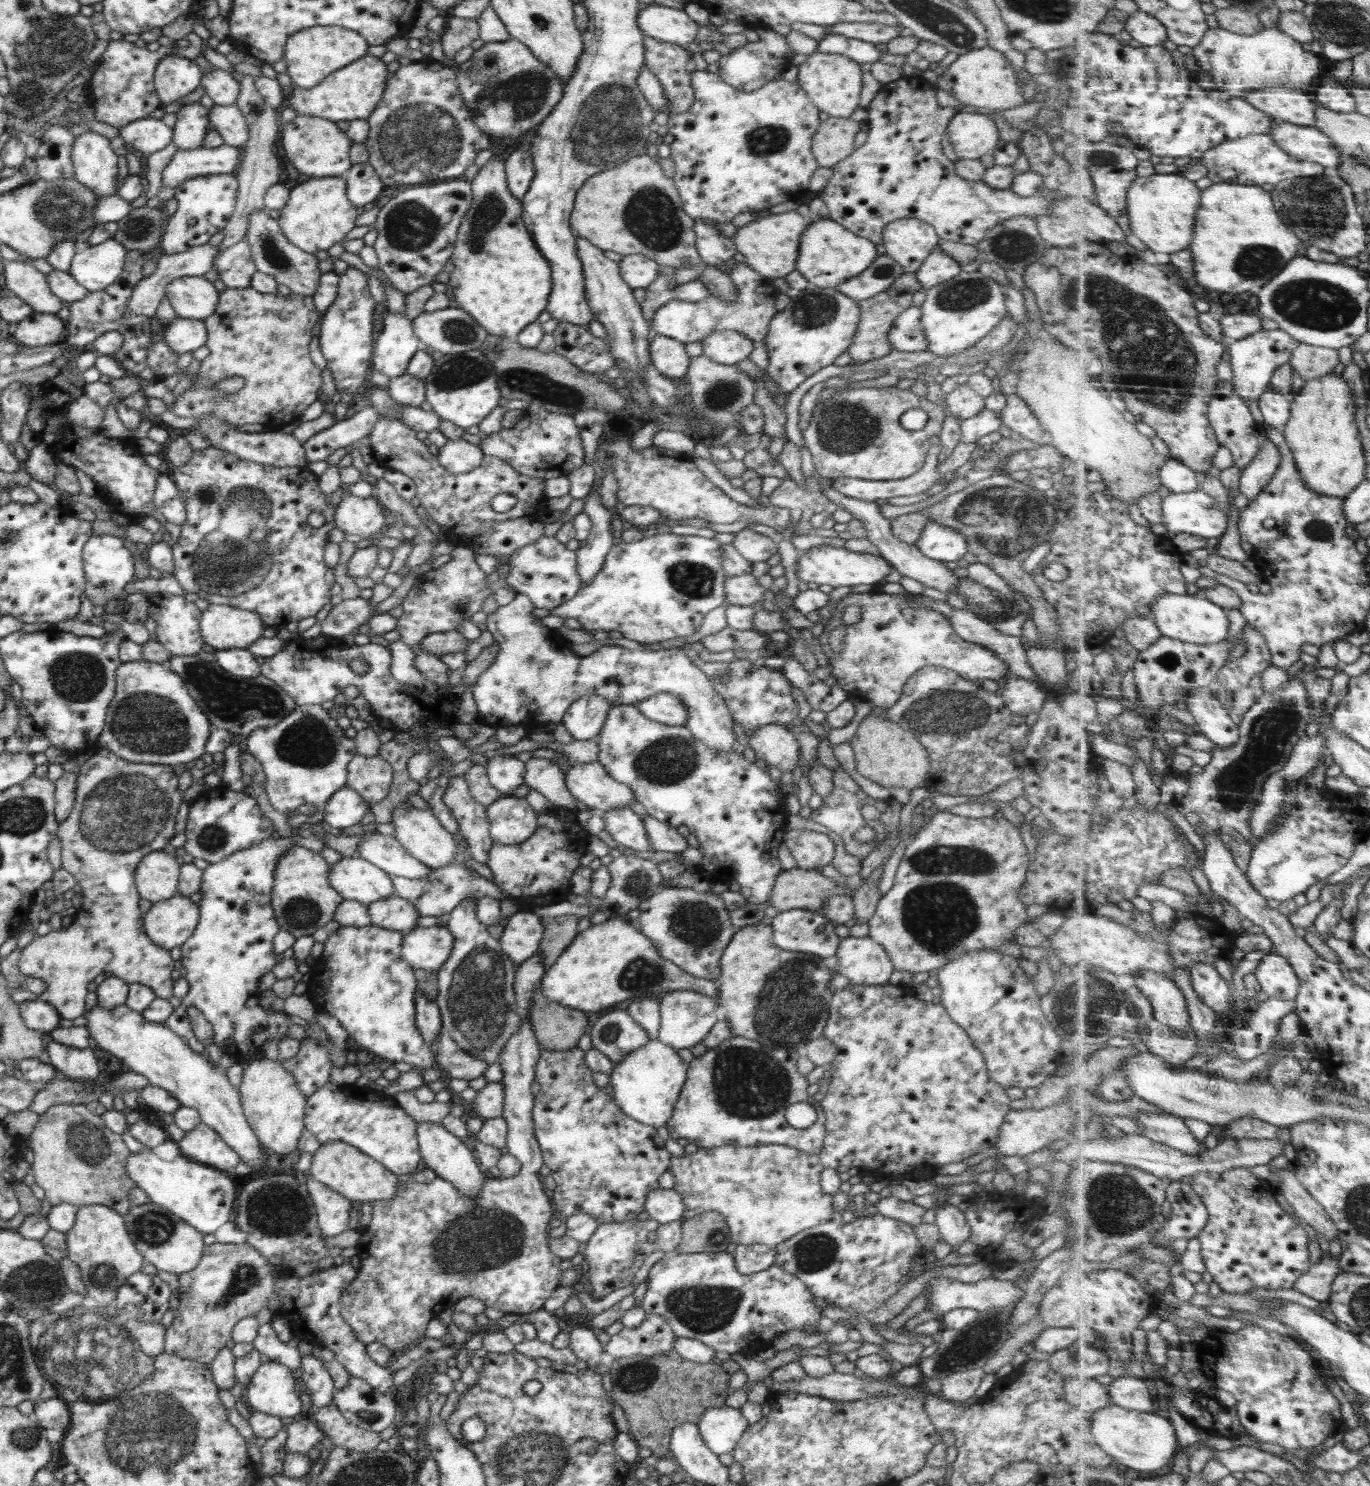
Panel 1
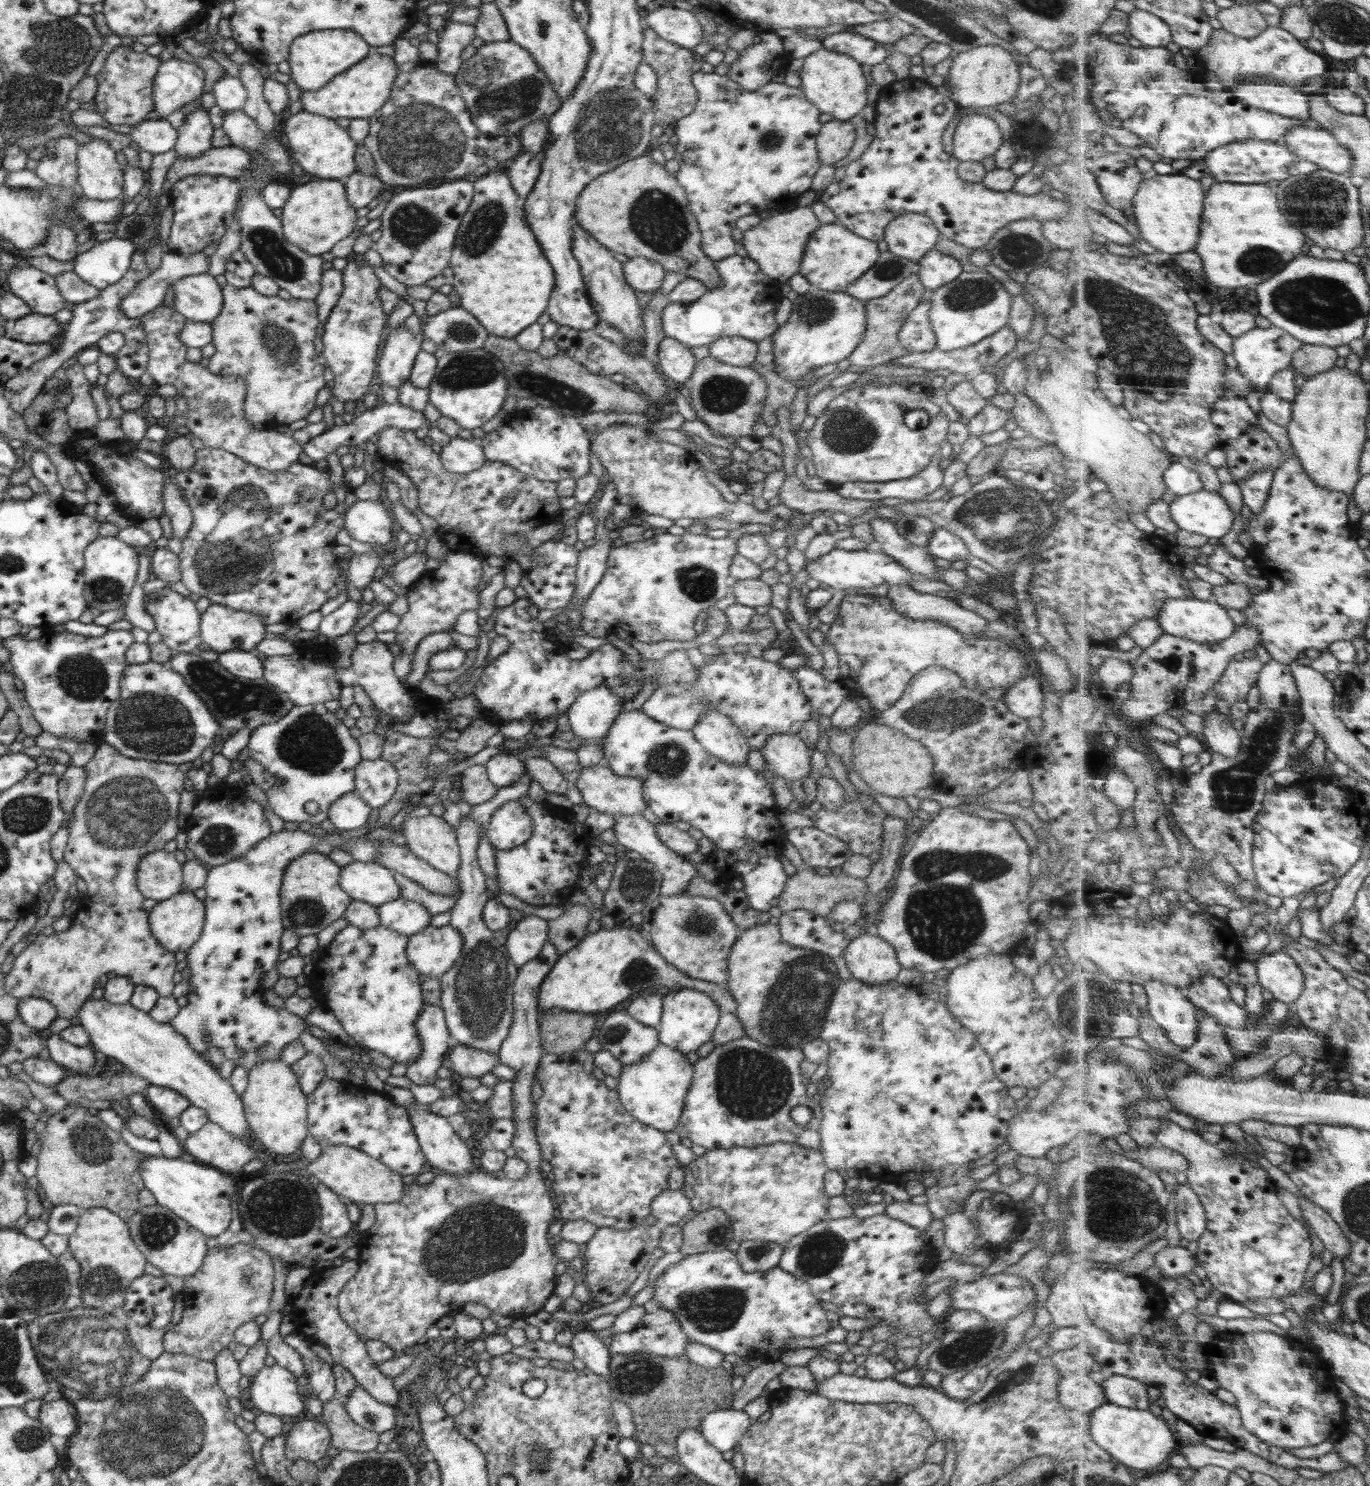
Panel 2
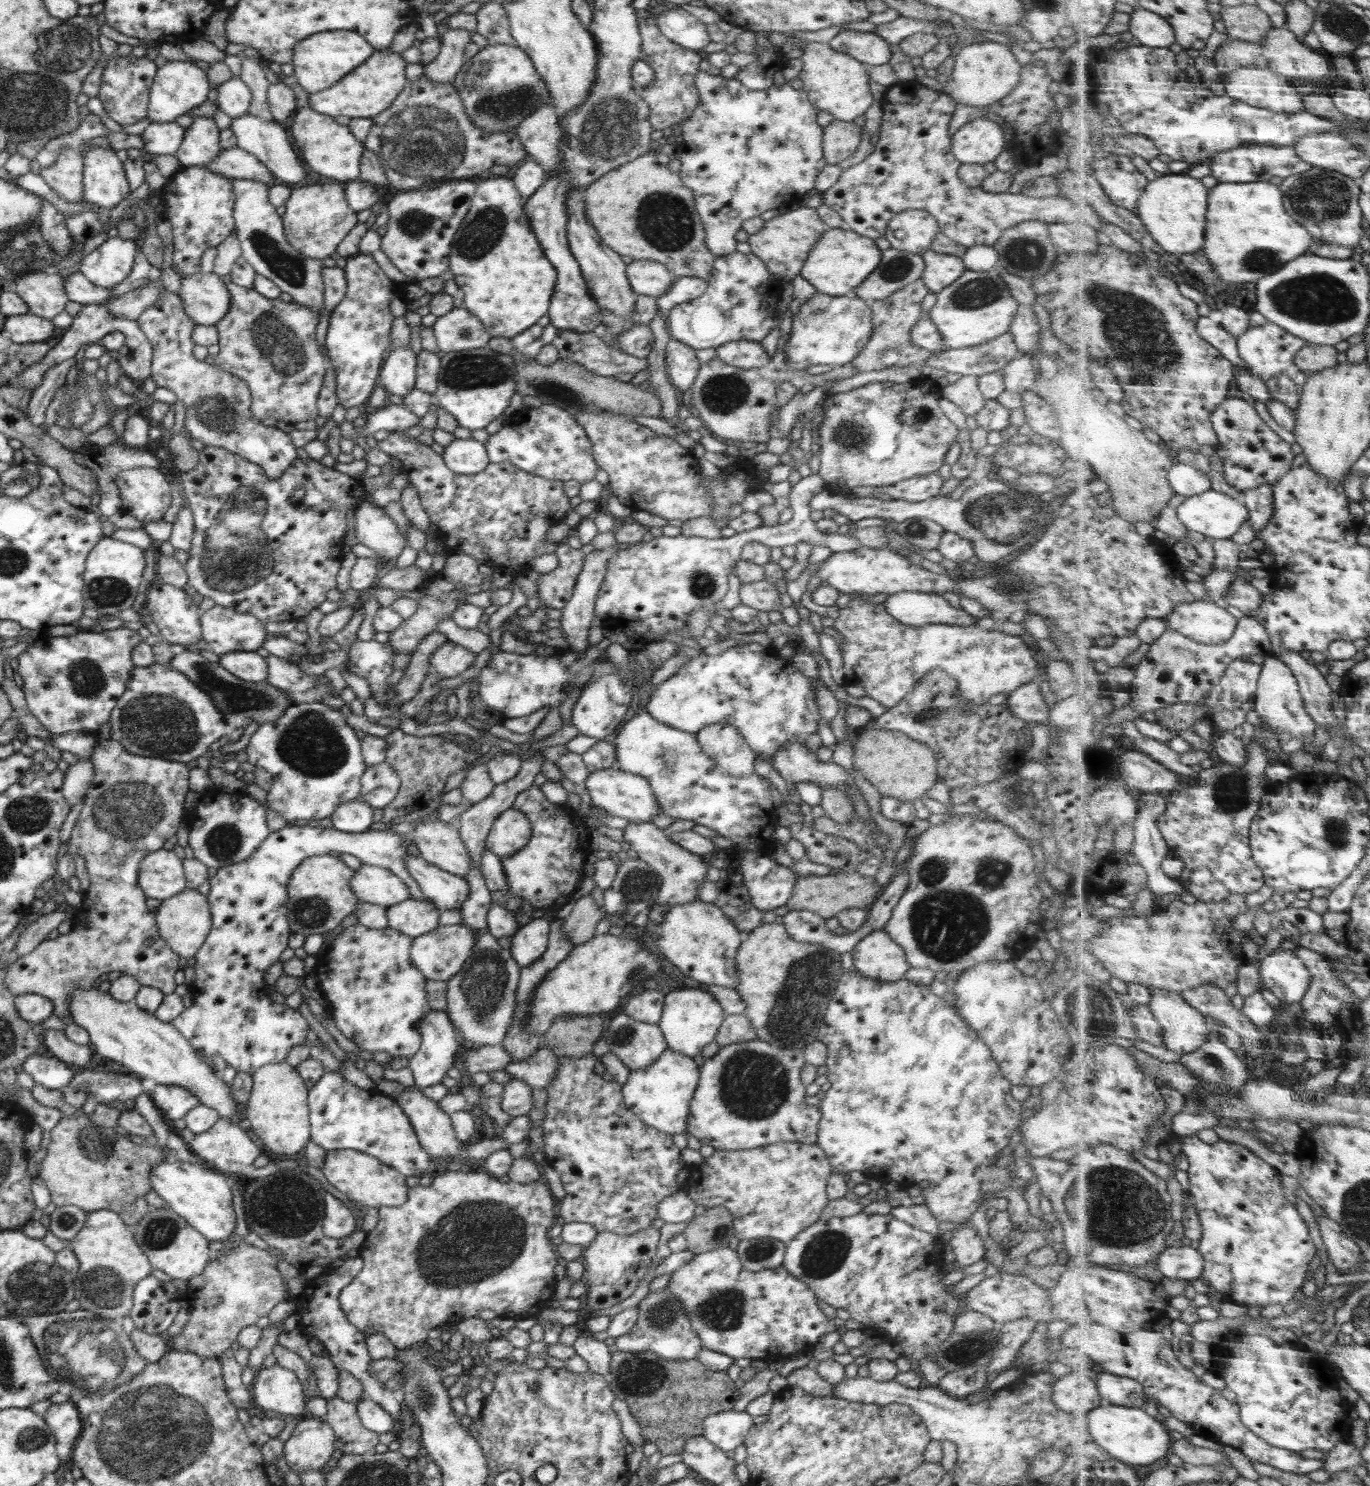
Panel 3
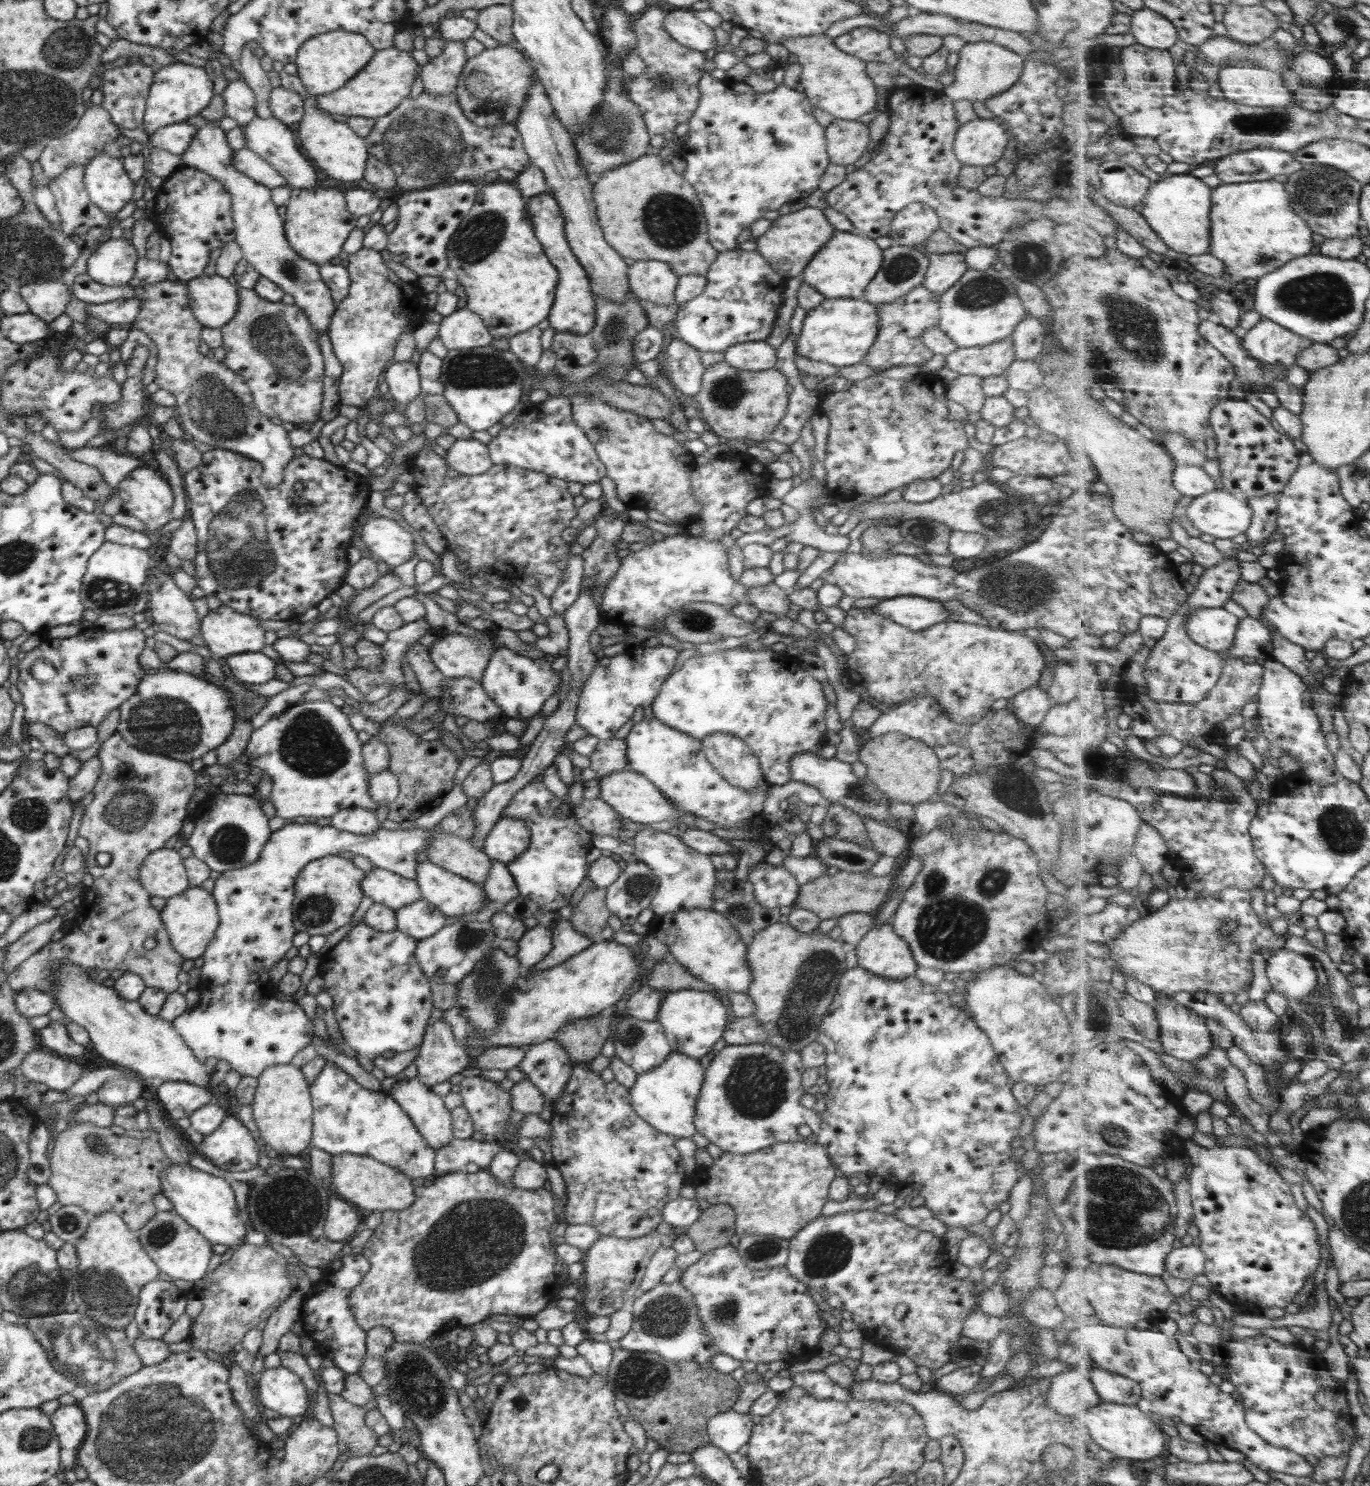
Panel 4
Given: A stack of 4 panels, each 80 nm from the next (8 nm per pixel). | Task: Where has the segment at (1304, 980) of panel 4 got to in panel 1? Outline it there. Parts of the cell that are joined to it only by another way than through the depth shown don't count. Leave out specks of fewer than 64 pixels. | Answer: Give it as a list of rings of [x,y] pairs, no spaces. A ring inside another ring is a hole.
[[[1278,952],[1262,957],[1255,973],[1263,991],[1270,997],[1292,1000],[1301,992],[1301,977],[1297,969]]]

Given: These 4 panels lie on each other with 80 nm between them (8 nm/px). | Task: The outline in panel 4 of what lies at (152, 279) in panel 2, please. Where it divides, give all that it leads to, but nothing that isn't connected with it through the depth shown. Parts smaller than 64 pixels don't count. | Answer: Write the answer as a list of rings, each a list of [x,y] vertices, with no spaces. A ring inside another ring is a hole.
[[[138,297],[119,298],[102,304],[88,305],[87,316],[112,325],[135,325],[142,301]]]

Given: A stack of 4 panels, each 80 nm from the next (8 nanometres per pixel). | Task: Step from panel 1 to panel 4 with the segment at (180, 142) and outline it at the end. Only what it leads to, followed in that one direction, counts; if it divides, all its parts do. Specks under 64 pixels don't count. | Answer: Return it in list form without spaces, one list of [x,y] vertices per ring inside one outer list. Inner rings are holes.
[[[206,124],[198,128],[194,140],[190,142],[190,148],[186,148],[180,158],[184,166],[206,172],[208,176],[218,180],[230,194],[236,234],[234,241],[240,246],[244,260],[252,265],[258,274],[277,284],[286,294],[290,294],[295,305],[306,313],[318,334],[327,334],[336,304],[331,299],[330,289],[319,274],[319,266],[304,260],[294,252],[285,235],[284,221],[272,203],[271,189],[236,171],[232,163],[234,154],[236,151],[230,149],[226,141],[226,132],[218,125]]]

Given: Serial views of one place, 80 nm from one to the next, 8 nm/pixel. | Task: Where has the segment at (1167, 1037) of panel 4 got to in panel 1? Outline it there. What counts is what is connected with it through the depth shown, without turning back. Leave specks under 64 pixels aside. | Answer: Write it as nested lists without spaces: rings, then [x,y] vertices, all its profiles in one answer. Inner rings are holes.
[[[1144,971],[1134,978],[1135,984],[1150,997],[1155,1018],[1177,1029],[1180,1034],[1187,1035],[1193,1018],[1188,1008],[1188,999],[1175,981],[1156,971]]]

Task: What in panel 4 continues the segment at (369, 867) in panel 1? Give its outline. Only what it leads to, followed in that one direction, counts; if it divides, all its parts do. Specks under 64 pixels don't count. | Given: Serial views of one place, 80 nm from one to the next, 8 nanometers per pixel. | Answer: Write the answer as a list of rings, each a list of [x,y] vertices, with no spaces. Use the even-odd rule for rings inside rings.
[[[374,867],[362,880],[363,896],[370,896],[375,903],[384,904],[396,910],[412,904],[421,898],[420,886],[415,880],[409,880],[383,868]]]

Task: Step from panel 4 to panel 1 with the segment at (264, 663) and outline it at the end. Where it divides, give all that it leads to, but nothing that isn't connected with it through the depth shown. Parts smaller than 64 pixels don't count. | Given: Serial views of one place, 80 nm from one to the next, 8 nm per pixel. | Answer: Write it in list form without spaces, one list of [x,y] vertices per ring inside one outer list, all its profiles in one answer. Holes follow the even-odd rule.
[[[247,649],[215,650],[218,659],[216,666],[220,666],[229,674],[240,678],[256,678],[261,676],[261,667]]]

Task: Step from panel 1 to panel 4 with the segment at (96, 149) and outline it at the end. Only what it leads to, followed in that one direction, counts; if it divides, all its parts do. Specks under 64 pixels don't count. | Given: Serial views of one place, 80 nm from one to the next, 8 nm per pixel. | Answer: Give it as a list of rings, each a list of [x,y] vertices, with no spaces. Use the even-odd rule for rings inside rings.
[[[105,152],[98,154],[86,166],[83,180],[92,203],[106,214],[116,214],[130,202],[134,193],[134,183],[120,159]]]

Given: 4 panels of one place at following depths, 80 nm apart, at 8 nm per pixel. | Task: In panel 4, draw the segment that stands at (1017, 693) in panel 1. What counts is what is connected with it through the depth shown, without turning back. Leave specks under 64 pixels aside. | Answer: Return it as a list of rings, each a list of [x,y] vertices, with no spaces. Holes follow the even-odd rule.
[[[1032,686],[1018,691],[1010,699],[1009,708],[1023,723],[1039,730],[1052,704],[1054,703],[1045,689]]]

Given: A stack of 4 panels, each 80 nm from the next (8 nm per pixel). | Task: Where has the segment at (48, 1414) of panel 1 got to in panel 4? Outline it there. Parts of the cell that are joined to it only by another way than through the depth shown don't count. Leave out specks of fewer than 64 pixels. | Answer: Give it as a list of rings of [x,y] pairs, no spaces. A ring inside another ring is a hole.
[[[60,1405],[49,1419],[61,1448],[77,1451],[87,1433],[85,1416],[79,1405]]]

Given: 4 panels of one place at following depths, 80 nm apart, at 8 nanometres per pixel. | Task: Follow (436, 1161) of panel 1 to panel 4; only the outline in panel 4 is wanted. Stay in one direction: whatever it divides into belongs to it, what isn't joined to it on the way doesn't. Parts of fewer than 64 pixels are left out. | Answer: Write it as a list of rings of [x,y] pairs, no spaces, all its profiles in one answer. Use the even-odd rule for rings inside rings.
[[[418,1078],[396,1080],[396,1085],[387,1094],[410,1117],[418,1133],[434,1151],[450,1145],[454,1138],[451,1111],[446,1108],[444,1098],[422,1085]]]

